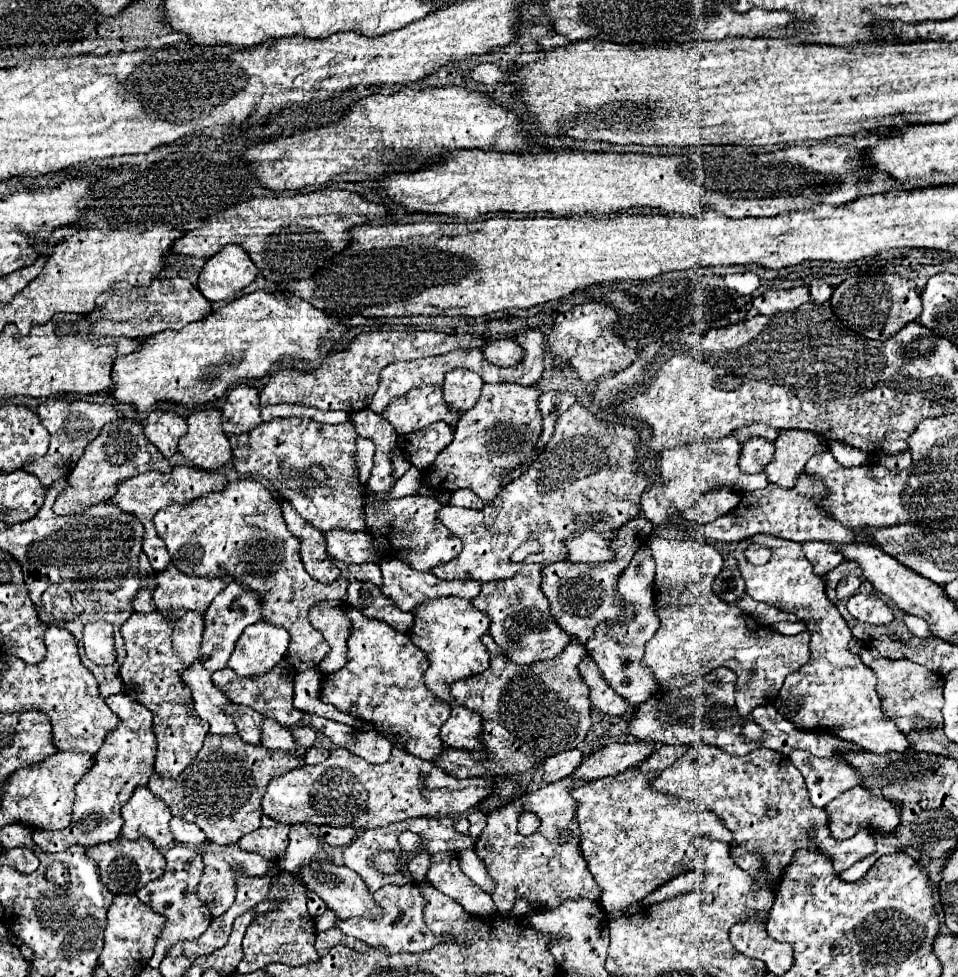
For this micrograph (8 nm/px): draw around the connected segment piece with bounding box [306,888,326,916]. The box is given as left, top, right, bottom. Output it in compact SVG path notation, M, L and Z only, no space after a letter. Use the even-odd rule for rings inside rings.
M306 888L306 898L308 898L308 912L310 912L312 916L320 916L320 914L326 910L326 904L324 904L320 898L316 898L314 892L308 890L308 888Z

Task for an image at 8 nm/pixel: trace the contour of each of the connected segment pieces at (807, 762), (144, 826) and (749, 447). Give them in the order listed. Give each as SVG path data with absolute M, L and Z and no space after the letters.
M790 754L790 762L804 774L812 804L824 808L830 800L862 782L846 760L820 760L812 754Z
M136 788L122 808L122 836L128 840L146 836L158 850L162 850L174 842L168 828L170 818L172 814L160 798L156 798L148 788Z
M762 436L750 438L740 448L738 468L746 474L762 472L762 468L772 462L772 456L774 456L774 442L772 440L764 440Z

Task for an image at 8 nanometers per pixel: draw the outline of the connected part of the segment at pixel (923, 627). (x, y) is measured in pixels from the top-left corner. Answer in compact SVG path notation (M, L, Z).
M904 612L902 622L906 624L906 628L908 628L914 636L918 636L918 638L926 638L926 640L942 642L942 640L938 640L938 636L936 636L936 634L932 634L932 632L930 632L930 628L928 628L926 620L920 620L918 616L912 616L912 614L906 614L906 612Z

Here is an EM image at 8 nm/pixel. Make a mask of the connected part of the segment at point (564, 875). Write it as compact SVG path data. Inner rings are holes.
M564 778L536 792L520 794L512 802L488 812L486 828L476 840L474 850L484 860L488 874L498 882L492 900L500 912L510 912L518 898L526 898L534 912L558 908L564 900L600 902L600 886L580 852L580 830L574 816L576 800L568 794L568 786L574 784L574 780ZM522 812L532 812L540 818L540 828L530 836L522 836L516 828Z

